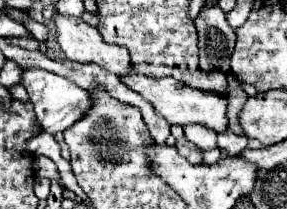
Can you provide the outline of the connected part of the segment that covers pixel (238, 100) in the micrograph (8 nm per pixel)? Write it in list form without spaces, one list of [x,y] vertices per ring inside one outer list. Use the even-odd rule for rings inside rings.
[[[230,72],[230,78],[228,78],[228,84],[230,84],[230,98],[228,98],[228,126],[234,134],[238,136],[244,136],[242,134],[242,128],[238,126],[238,114],[244,106],[244,102],[248,100],[248,96],[244,94],[244,90],[240,88],[240,80]]]

